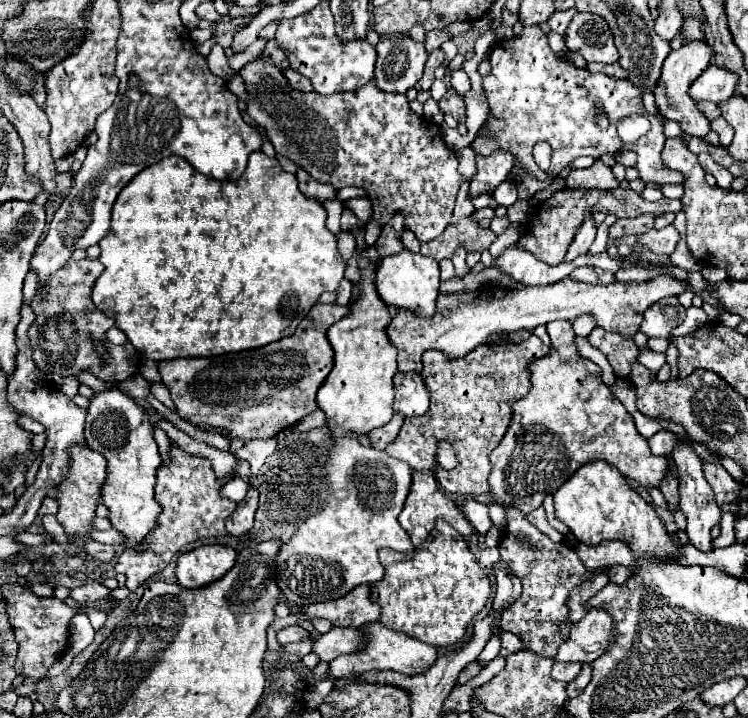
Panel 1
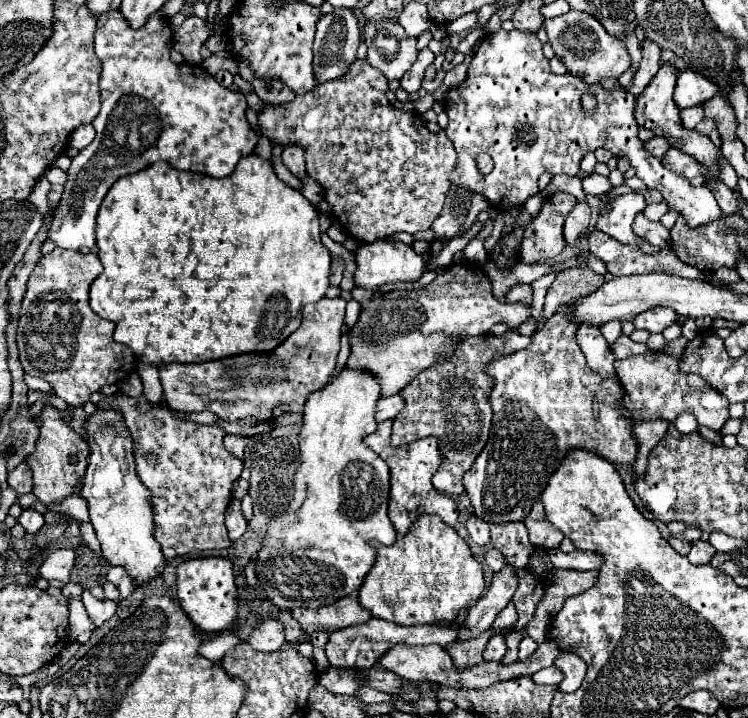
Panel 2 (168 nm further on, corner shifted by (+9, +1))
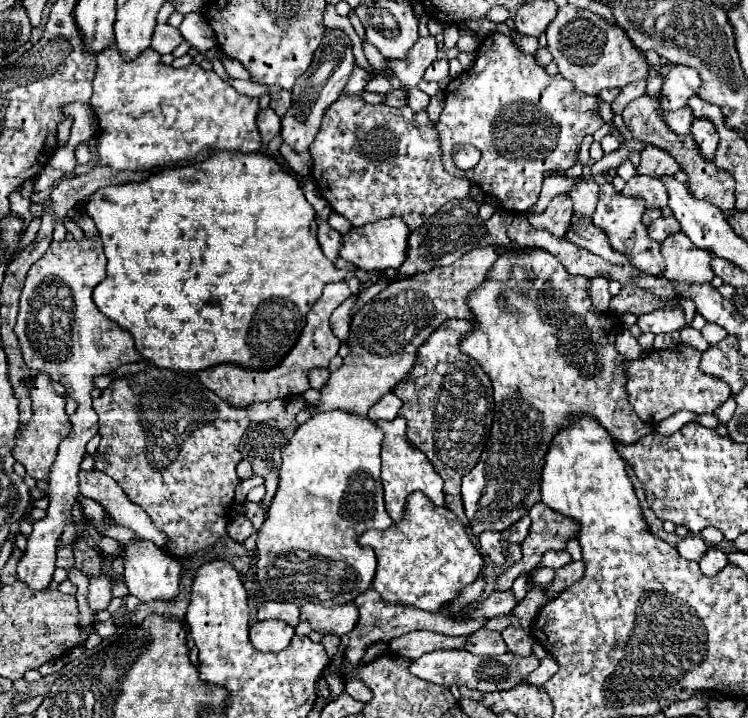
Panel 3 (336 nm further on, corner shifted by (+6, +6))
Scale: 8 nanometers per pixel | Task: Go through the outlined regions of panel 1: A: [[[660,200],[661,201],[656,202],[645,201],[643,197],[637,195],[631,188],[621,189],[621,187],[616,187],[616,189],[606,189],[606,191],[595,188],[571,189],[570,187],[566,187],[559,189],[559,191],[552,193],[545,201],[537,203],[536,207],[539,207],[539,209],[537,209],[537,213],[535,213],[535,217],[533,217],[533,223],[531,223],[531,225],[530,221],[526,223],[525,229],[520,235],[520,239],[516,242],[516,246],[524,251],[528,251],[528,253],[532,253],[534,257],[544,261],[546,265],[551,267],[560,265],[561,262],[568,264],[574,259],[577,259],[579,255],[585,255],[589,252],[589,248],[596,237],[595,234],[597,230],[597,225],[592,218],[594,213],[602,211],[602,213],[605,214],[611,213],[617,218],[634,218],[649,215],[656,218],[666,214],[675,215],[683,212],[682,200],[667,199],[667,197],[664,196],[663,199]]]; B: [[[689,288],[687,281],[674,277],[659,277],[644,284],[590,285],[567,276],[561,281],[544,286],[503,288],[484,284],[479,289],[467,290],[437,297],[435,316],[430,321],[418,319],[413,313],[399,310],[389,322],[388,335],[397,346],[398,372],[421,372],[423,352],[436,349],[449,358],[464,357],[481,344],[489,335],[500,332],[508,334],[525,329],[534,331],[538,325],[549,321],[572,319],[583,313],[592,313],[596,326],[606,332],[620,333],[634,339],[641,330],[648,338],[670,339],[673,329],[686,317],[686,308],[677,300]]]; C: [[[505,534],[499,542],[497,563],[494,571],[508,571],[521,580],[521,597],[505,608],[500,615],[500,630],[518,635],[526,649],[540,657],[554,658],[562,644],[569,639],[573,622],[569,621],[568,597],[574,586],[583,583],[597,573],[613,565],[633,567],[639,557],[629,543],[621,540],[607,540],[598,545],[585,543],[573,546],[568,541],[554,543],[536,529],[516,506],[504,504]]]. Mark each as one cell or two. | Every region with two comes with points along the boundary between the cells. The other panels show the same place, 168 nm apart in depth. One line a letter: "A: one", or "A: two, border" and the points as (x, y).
A: two, border (591, 218), (588, 217), (574, 234), (564, 255), (564, 261)
B: two, border (676, 296), (665, 296), (651, 304), (642, 314), (642, 320), (639, 325), (640, 329)
C: two, border (574, 546), (574, 551), (586, 566), (590, 569), (599, 567), (604, 569)

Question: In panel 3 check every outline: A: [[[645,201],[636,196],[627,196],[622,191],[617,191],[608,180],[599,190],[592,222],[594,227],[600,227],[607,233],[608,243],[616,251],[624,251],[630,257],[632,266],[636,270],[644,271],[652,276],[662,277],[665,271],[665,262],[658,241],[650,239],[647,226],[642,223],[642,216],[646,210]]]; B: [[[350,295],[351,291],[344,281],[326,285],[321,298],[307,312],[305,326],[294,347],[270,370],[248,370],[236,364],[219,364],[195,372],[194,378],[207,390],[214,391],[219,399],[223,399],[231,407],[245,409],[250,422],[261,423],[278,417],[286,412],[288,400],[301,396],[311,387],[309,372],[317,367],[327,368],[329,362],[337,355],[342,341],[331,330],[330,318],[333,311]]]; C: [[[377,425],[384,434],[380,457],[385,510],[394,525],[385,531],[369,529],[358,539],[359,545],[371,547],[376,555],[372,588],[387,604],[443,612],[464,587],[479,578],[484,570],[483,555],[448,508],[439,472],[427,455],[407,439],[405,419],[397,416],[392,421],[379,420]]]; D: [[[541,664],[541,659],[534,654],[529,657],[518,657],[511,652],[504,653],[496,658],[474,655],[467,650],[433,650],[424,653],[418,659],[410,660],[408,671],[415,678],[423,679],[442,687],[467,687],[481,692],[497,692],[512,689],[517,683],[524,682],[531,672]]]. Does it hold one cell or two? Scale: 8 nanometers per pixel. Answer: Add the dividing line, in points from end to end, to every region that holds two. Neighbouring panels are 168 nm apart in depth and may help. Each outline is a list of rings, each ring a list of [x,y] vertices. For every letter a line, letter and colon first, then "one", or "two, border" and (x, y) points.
A: one
B: two, border (286, 401), (273, 398), (251, 402), (244, 408)
C: two, border (447, 507), (435, 504), (420, 490), (415, 490), (406, 499), (402, 518), (394, 523)
D: one

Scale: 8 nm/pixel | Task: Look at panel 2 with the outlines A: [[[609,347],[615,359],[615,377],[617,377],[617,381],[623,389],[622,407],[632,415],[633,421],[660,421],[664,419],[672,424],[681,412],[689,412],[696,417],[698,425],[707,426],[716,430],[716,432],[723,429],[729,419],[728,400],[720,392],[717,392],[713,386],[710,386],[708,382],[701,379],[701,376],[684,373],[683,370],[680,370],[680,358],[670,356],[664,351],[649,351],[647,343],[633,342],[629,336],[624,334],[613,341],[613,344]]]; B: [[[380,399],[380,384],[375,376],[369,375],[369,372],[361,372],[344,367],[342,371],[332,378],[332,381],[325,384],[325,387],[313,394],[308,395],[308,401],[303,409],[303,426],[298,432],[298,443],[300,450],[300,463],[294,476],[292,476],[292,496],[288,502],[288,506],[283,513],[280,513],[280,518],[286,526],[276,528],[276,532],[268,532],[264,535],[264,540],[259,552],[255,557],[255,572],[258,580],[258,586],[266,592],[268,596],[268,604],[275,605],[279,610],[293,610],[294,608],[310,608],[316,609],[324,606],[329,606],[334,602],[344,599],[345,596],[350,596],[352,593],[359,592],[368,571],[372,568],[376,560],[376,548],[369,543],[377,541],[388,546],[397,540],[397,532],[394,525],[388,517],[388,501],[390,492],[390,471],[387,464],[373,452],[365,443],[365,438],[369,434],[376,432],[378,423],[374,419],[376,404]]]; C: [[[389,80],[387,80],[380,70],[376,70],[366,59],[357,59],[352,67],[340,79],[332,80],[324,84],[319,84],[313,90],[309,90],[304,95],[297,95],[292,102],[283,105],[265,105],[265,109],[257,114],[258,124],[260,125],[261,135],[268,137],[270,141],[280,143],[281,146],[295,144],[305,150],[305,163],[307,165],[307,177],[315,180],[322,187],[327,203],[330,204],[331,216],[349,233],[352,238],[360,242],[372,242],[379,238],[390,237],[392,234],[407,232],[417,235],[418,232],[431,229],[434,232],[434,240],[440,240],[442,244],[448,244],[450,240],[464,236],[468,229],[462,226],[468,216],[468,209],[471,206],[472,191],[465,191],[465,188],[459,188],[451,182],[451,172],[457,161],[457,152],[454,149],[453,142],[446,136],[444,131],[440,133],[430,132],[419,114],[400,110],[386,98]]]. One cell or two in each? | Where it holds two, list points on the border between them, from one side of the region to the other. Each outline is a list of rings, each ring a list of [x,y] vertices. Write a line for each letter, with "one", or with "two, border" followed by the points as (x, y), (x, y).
A: two, border (648, 351), (631, 356), (615, 360)
B: one
C: two, border (452, 184), (445, 193), (444, 203), (429, 226), (430, 228)

